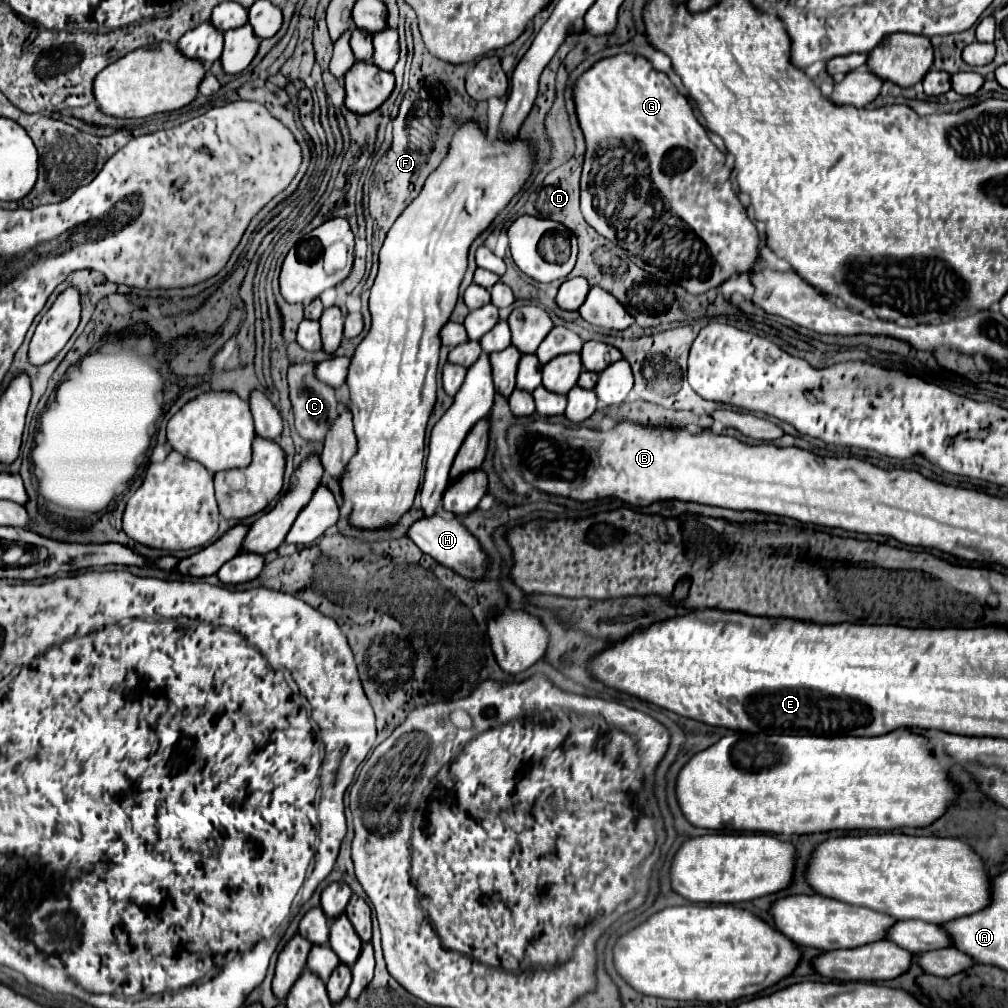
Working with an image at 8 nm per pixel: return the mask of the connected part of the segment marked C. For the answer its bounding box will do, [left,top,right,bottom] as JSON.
[288,361,340,441]

